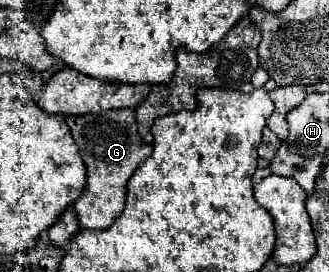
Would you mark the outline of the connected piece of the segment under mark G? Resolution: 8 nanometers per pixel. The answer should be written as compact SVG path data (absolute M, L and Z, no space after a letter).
M132 108L108 110L96 116L68 116L66 122L86 164L86 190L74 204L80 228L106 230L124 210L126 182L134 174L134 170L152 154L152 146L146 144L138 134Z

